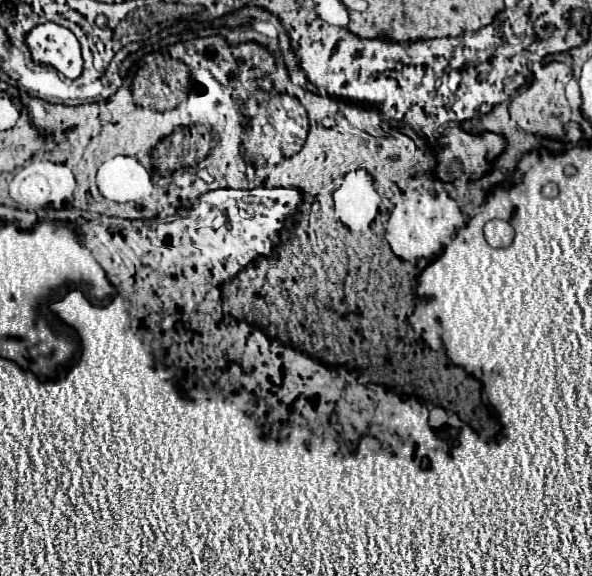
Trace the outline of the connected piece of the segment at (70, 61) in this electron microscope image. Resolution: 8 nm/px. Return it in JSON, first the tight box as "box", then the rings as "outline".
{"box":[25,22,83,80],"outline":[[[45,22],[33,26],[25,36],[31,58],[39,66],[51,66],[67,80],[77,80],[83,72],[79,40],[59,24]]]}

